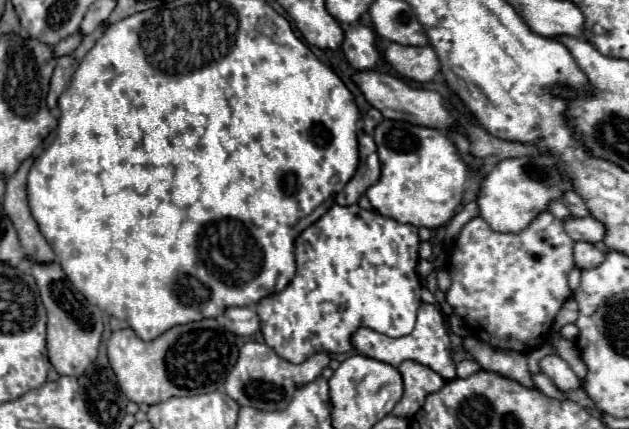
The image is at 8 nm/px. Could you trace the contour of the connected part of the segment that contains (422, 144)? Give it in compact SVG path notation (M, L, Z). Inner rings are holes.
M382 120L374 130L374 142L382 164L380 180L366 196L374 210L402 224L438 228L444 226L462 204L468 166L460 158L446 132L414 126L408 122Z

